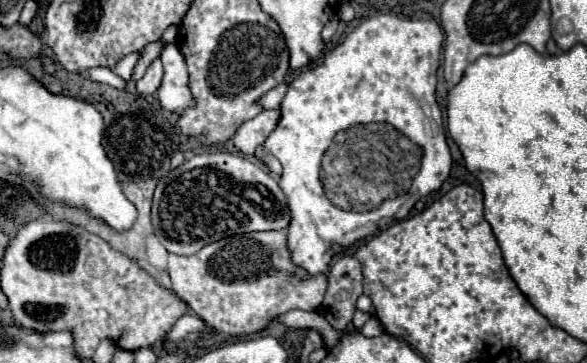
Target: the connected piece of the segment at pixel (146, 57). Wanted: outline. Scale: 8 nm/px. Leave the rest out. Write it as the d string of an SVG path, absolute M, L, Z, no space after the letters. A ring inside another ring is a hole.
M157 40L157 42L151 42L151 44L147 44L147 46L141 50L139 62L137 62L137 66L135 66L135 72L133 72L133 78L135 78L135 80L139 80L139 78L145 74L147 66L149 66L149 64L151 64L155 58L159 58L159 54L161 54L161 48L163 48L163 44Z

